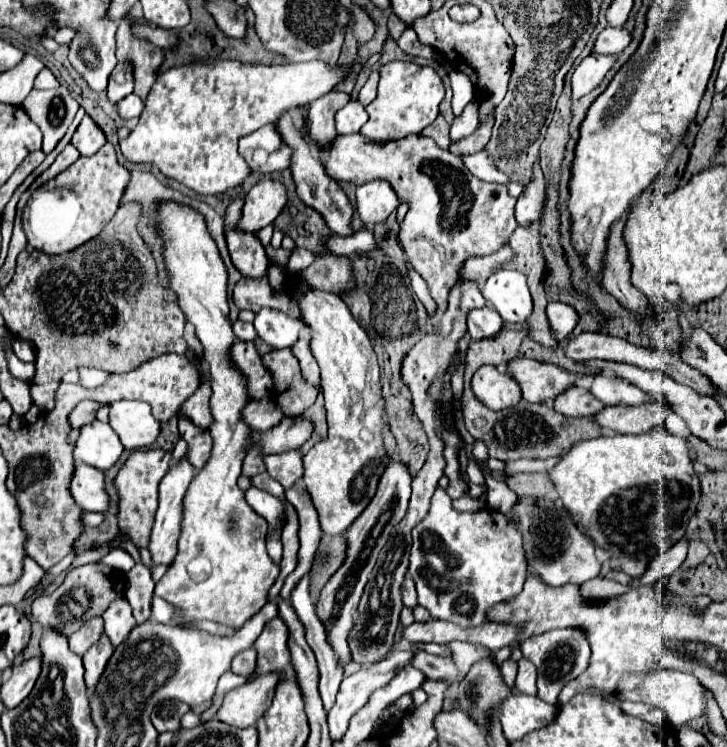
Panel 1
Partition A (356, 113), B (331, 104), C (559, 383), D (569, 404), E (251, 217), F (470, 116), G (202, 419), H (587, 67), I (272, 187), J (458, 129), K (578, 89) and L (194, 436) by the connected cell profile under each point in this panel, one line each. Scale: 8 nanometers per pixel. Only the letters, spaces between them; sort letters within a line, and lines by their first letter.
A
B
C
D
E I
F J
G
H K
L

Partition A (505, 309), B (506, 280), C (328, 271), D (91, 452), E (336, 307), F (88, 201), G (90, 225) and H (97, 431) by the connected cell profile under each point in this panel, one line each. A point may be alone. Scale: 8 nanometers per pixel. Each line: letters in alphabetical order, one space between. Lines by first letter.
A B
C
D H
E
F G

